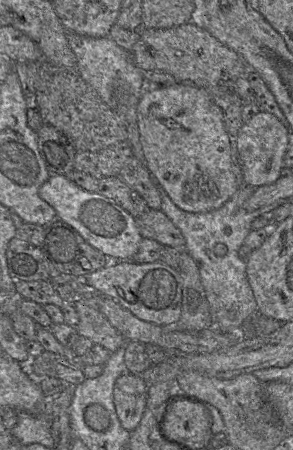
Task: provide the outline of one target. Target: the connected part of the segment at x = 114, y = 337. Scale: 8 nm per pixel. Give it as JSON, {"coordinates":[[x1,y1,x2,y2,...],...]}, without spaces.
{"coordinates":[[76,301,74,308,78,316,76,332,79,336,89,339,93,345,101,345,110,353,125,346,125,339,96,308,83,301]]}

